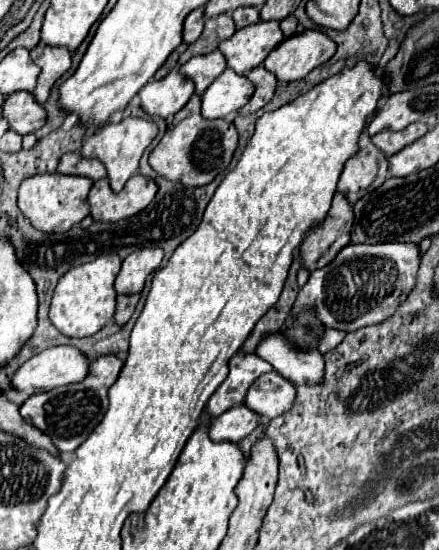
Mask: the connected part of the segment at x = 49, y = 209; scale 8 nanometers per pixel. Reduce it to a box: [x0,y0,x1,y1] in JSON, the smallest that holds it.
[18,173,92,233]

